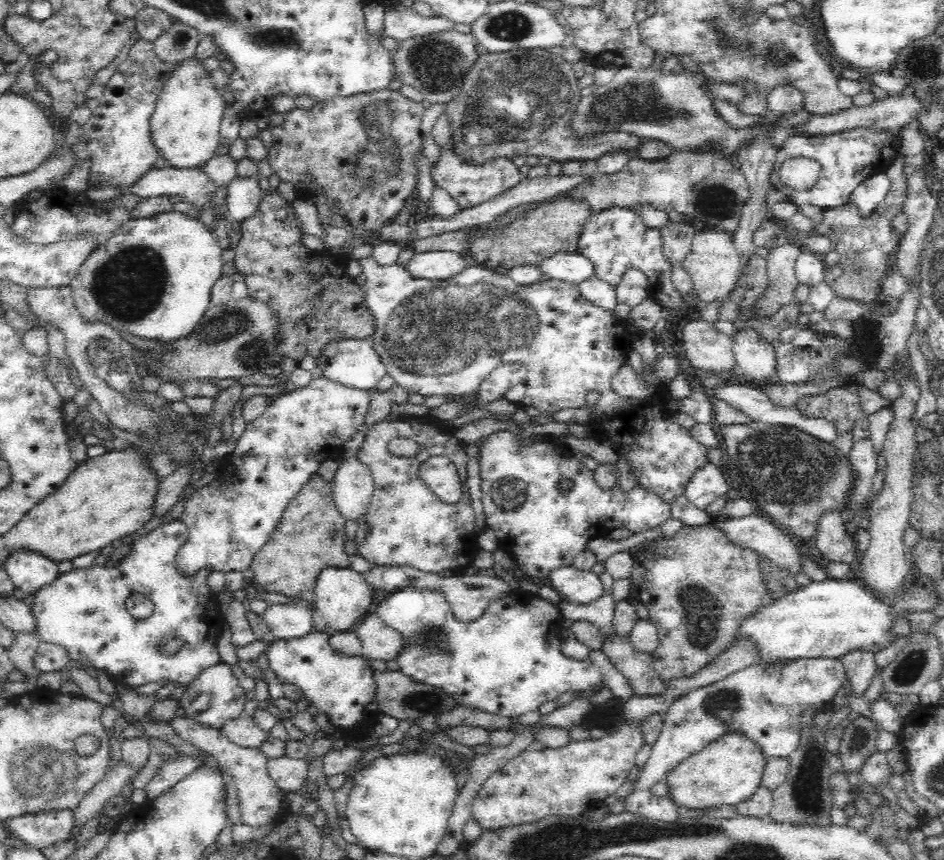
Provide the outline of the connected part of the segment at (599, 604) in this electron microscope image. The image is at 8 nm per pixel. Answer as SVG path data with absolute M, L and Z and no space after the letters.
M603 592L600 598L590 602L590 604L568 603L561 600L557 603L557 607L563 618L576 621L590 621L604 633L616 631L613 628L614 606L616 599L612 597L612 593Z

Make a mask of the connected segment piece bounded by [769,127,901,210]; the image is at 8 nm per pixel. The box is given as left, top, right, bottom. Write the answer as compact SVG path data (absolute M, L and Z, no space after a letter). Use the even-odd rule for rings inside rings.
M858 127L852 130L842 130L832 136L796 136L790 138L780 150L777 151L774 168L770 172L772 187L786 194L789 202L796 206L816 205L823 210L844 206L850 202L852 192L860 186L862 180L886 173L890 162L900 153L900 131L898 129L884 129L884 127ZM790 158L807 158L815 160L820 167L818 178L814 187L806 190L796 190L786 186L780 180L780 166Z

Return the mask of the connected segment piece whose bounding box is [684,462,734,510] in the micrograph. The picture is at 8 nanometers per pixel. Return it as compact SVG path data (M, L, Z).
M708 462L688 482L684 490L685 498L700 510L708 508L714 500L734 490L734 485L726 481L725 474L723 470L718 469L716 464Z

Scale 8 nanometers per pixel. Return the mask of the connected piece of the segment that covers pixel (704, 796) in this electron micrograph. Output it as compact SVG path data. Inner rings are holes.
M726 734L698 751L666 774L667 798L676 807L696 812L702 808L718 807L718 804L734 808L748 800L758 785L762 785L762 772L768 758L762 757L758 746L752 745L742 735Z

